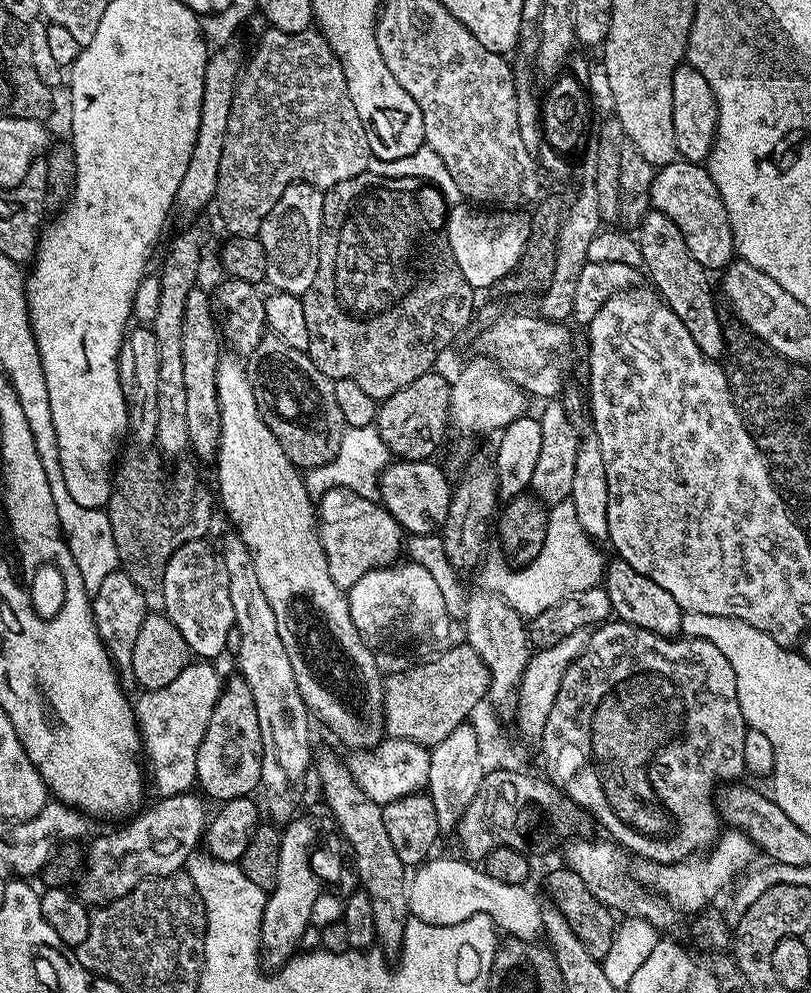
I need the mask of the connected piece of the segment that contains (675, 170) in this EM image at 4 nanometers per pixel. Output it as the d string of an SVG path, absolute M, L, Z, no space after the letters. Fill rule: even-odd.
M676 159L656 169L656 177L650 190L651 207L657 212L666 214L678 230L682 230L682 238L686 238L686 247L694 254L694 262L698 262L705 270L724 270L734 260L737 251L736 243L730 230L730 218L726 214L726 206L722 202L722 194L718 194L718 186L714 186L714 178L710 178L707 167L703 163L691 164L688 160Z

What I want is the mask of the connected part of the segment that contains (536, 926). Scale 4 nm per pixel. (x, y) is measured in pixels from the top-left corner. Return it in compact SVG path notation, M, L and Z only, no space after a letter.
M444 856L441 860L429 858L411 873L407 881L408 911L411 917L427 925L458 925L476 913L486 913L497 929L517 940L537 941L543 935L544 923L541 918L543 908L531 887L510 882L498 882L490 878L483 867L467 859L451 860Z

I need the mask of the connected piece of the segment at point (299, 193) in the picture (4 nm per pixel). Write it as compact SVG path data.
M297 182L274 202L274 210L266 214L260 227L260 241L262 250L266 250L267 283L275 291L289 292L295 296L303 297L306 290L310 290L310 282L314 282L314 274L318 274L318 254L320 253L320 227L322 226L322 206L324 205L324 192L316 189L312 182Z

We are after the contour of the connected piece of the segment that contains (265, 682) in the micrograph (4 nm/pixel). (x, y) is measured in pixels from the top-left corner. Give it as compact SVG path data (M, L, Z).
M231 535L218 544L218 551L224 559L226 574L230 578L230 603L234 605L235 625L242 633L238 672L248 684L257 704L262 740L259 787L264 790L264 796L268 799L266 812L273 816L269 817L277 825L283 826L297 815L300 791L304 788L308 772L310 776L310 767L314 762L312 736L308 733L310 713L298 690L298 682L294 682L294 669L290 666L286 646L282 646L274 610L270 610L270 602L266 602L266 594L262 594L262 586L254 570L254 558L250 558L250 550L239 535Z

